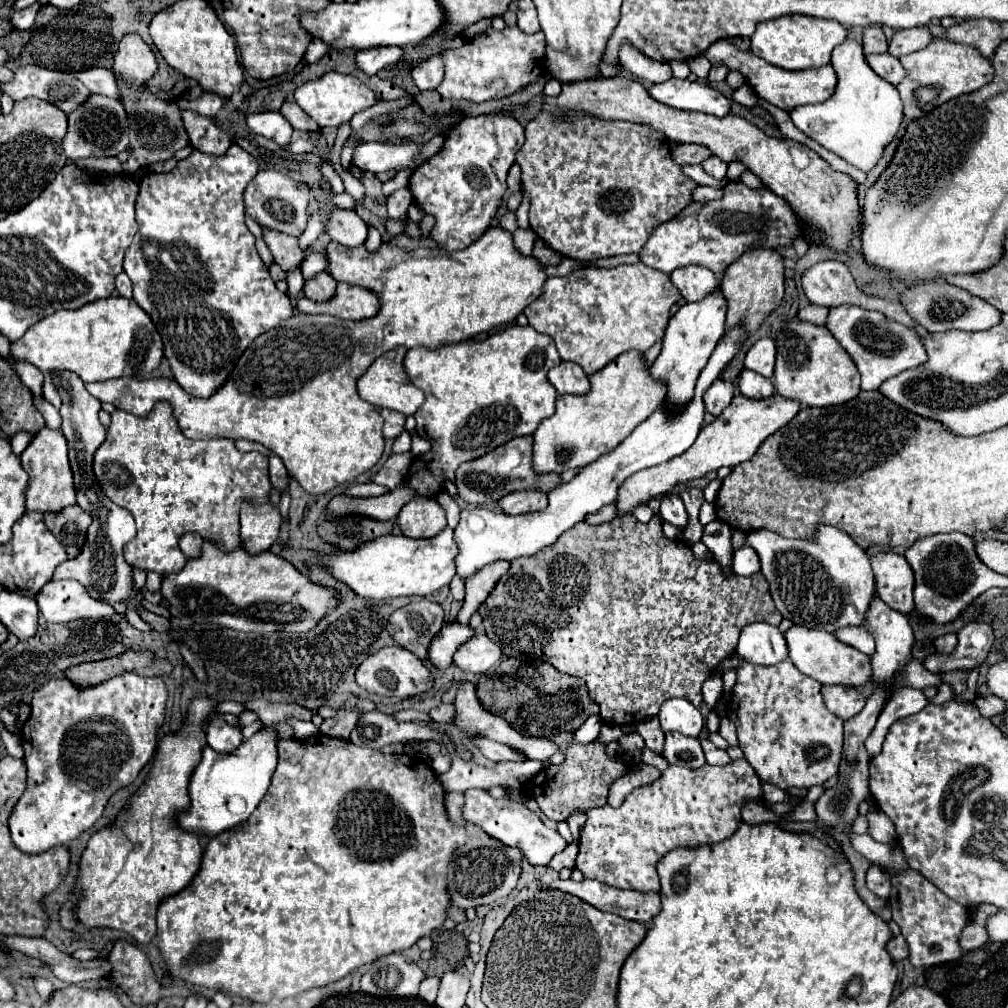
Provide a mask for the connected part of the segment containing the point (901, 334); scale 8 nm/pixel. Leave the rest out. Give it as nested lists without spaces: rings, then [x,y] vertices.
[[[837,306],[829,310],[827,328],[859,368],[861,390],[877,390],[883,380],[897,376],[903,370],[915,368],[927,360],[927,352],[919,336],[911,328],[885,318],[881,312],[869,312],[857,306]]]

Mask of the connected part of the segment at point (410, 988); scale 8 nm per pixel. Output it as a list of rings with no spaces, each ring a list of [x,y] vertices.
[[[389,954],[371,964],[361,976],[361,990],[373,996],[417,996],[419,984],[425,980],[425,972],[403,954]]]

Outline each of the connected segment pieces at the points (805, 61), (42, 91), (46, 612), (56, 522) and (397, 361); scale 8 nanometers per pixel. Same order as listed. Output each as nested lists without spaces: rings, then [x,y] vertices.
[[[781,16],[757,26],[751,36],[751,52],[773,66],[785,70],[821,68],[831,62],[831,52],[847,40],[847,28],[833,20],[815,20],[813,16]]]
[[[21,66],[15,72],[13,82],[1,84],[1,90],[13,100],[35,96],[61,108],[65,114],[71,114],[83,106],[91,96],[91,92],[83,88],[83,84],[71,74],[43,66]]]
[[[73,580],[47,584],[47,588],[43,588],[35,600],[45,620],[55,624],[67,624],[81,618],[103,618],[113,614],[111,604],[99,604],[99,600],[91,600],[91,596],[87,596],[87,590]]]
[[[73,504],[63,508],[63,512],[49,512],[45,516],[45,524],[55,534],[55,538],[67,548],[69,558],[75,558],[79,548],[83,546],[91,516],[79,504]]]
[[[393,348],[391,352],[385,352],[383,358],[379,356],[371,366],[369,370],[359,378],[357,386],[359,386],[359,396],[373,404],[375,408],[389,408],[389,410],[397,410],[405,416],[413,416],[425,402],[425,396],[423,396],[423,390],[415,388],[405,370],[403,370],[403,356],[405,356],[407,348]]]

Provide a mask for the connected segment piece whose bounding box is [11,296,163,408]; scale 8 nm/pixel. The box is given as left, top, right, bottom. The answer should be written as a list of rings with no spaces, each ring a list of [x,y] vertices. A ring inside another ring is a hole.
[[[111,296],[107,300],[95,300],[91,304],[85,304],[79,310],[59,310],[59,312],[39,320],[19,340],[11,342],[11,358],[17,362],[29,362],[43,372],[43,376],[45,376],[43,398],[47,402],[51,402],[55,408],[59,408],[61,398],[51,380],[53,374],[57,374],[61,370],[69,370],[69,372],[75,372],[85,384],[105,382],[105,380],[123,378],[123,376],[139,378],[143,374],[153,372],[159,366],[159,362],[163,358],[163,342],[161,342],[157,328],[151,322],[151,318],[137,306],[135,300],[127,300],[123,296],[117,296],[117,298]]]

